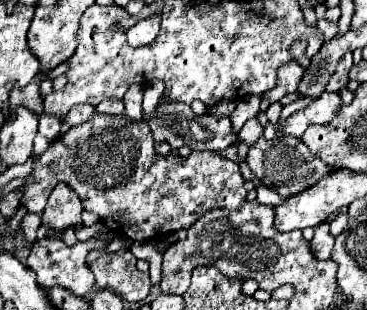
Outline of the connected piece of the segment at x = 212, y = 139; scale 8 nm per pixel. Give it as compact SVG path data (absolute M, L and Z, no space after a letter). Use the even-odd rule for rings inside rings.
M162 97L156 105L156 111L152 113L148 121L148 127L152 131L152 137L156 143L166 141L172 149L178 149L182 145L190 145L196 151L224 151L226 147L234 145L238 137L232 133L232 123L228 117L216 117L216 115L196 115L190 105L170 101L168 97Z

